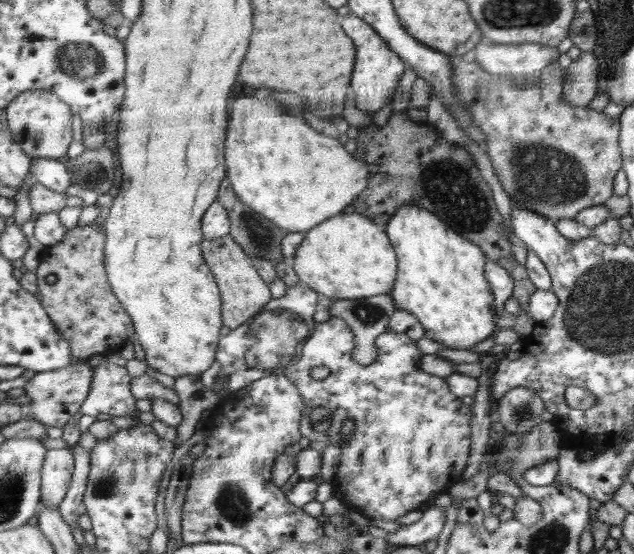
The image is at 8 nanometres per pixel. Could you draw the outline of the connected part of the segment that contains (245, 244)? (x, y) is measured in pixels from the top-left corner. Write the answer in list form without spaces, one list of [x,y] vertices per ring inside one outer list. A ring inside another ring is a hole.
[[[229,179],[221,183],[218,200],[221,206],[228,210],[231,219],[231,232],[228,234],[248,257],[263,258],[271,261],[275,267],[284,261],[281,245],[288,235],[285,230],[279,229],[273,221],[263,219],[259,213],[251,213],[245,203],[233,191]],[[267,221],[267,225],[265,225]]]

